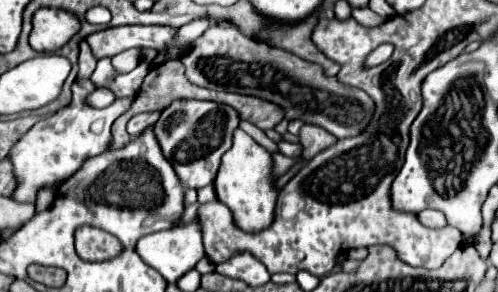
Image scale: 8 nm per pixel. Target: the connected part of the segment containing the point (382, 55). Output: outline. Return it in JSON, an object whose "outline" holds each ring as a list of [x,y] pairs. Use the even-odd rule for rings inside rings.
{"outline":[[[384,43],[378,46],[372,54],[366,58],[366,66],[378,66],[378,64],[382,64],[382,62],[386,62],[394,51],[394,46],[389,43]],[[384,48],[388,50],[388,52],[384,52]]]}

